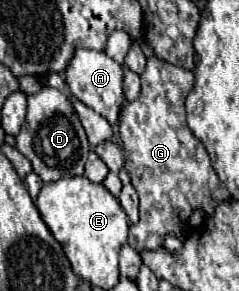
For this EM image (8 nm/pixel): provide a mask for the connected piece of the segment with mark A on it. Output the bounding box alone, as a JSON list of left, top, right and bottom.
[65,49,125,125]

